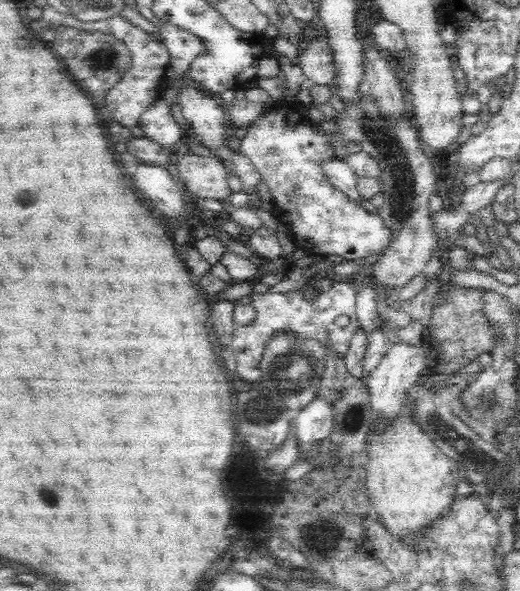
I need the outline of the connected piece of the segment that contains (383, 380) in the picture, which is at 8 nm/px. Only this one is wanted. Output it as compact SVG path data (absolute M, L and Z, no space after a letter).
M379 319L379 322L379 329L384 332L389 344L387 344L387 352L381 356L379 364L370 372L365 384L370 395L370 409L376 416L376 420L387 422L391 416L399 412L406 393L415 386L418 376L426 370L427 355L421 347L409 345L400 335L396 334L396 330L401 327L382 319Z

